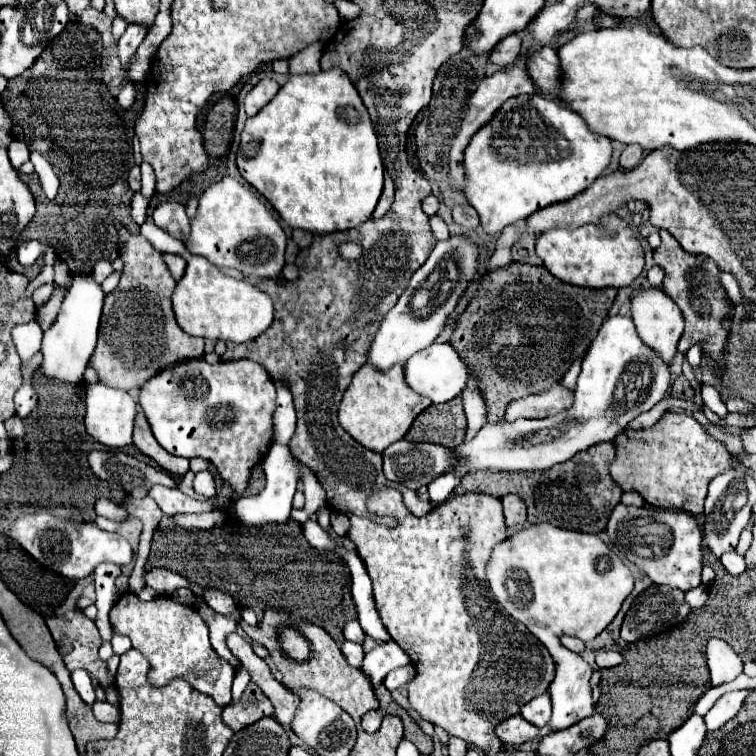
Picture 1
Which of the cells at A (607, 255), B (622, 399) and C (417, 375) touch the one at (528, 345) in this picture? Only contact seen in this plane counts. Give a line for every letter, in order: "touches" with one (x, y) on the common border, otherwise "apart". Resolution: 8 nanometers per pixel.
A: touches (576, 284)
B: touches (595, 337)
C: touches (462, 359)

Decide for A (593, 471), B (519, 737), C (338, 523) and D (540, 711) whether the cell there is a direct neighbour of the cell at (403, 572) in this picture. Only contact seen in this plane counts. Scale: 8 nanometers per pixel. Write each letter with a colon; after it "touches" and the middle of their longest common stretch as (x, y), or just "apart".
A: touches (476, 492)
B: touches (499, 723)
C: touches (348, 525)
D: touches (531, 699)

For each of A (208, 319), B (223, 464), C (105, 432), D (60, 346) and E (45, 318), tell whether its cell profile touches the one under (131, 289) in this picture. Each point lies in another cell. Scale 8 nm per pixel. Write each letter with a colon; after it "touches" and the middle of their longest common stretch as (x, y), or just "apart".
A: touches (177, 321)
B: touches (164, 370)
C: touches (114, 387)
D: touches (98, 329)
E: apart

